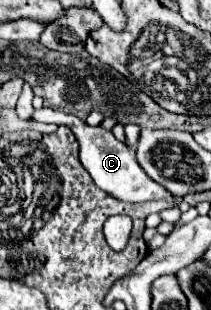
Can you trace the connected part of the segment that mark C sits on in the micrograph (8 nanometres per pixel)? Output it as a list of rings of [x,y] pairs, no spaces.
[[[56,108],[34,110],[34,114],[32,114],[30,120],[34,120],[34,122],[48,122],[48,124],[56,124],[58,126],[66,125],[68,128],[72,128],[72,132],[74,132],[74,136],[76,136],[76,140],[80,144],[80,150],[78,150],[80,164],[88,170],[88,174],[92,176],[94,184],[100,190],[116,196],[118,200],[122,200],[122,202],[174,200],[168,190],[164,190],[160,184],[152,182],[152,178],[148,178],[148,174],[144,174],[144,170],[140,168],[140,164],[136,162],[136,152],[132,148],[128,148],[126,144],[118,142],[110,130],[104,130],[102,126],[92,128],[86,122],[82,122],[80,118],[76,118],[72,114],[66,114],[62,110],[56,110]]]

